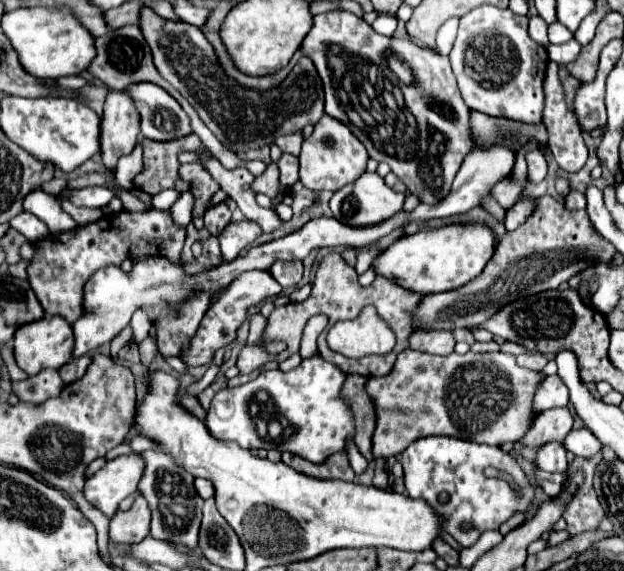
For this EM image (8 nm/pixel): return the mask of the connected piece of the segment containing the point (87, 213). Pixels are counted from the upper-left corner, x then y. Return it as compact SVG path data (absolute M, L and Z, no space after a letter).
M63 201L61 207L63 207L63 211L67 211L67 213L75 219L77 225L83 225L83 223L95 223L95 219L103 217L103 211L101 211L101 209L79 209L79 207L75 207L75 205L67 203L67 201Z

